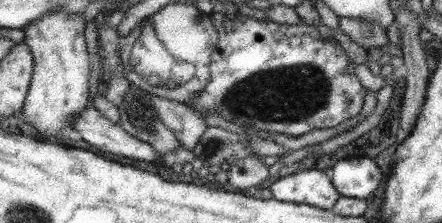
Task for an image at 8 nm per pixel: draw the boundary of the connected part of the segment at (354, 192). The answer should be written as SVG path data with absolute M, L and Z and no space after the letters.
M347 158L338 160L331 168L331 183L347 198L363 200L381 182L381 172L370 158Z

